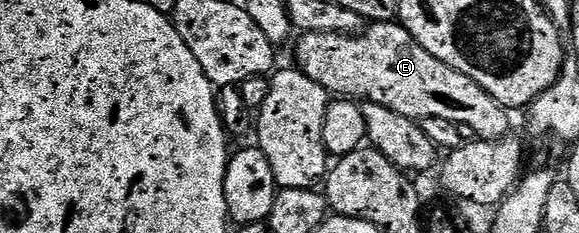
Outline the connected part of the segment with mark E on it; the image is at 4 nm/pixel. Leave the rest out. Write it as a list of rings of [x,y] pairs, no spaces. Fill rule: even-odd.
[[[378,21],[360,35],[301,33],[296,41],[296,68],[315,79],[330,95],[364,99],[404,117],[412,117],[418,123],[428,117],[454,121],[486,141],[498,140],[510,132],[510,114],[505,106],[491,99],[475,79],[467,79],[467,75],[435,59],[435,55],[428,53],[400,23]]]

